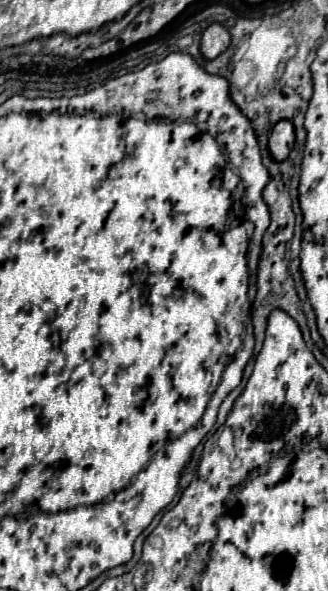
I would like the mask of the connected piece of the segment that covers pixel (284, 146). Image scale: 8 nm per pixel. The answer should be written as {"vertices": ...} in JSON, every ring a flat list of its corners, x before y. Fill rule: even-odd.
{"vertices":[[280,121,274,125,268,141,270,155,276,161,284,161,294,147,294,125,290,121]]}

